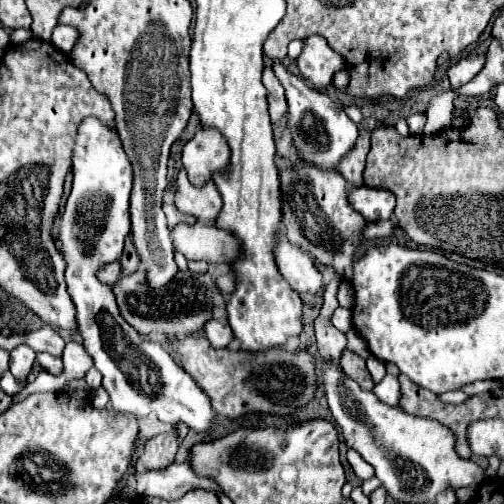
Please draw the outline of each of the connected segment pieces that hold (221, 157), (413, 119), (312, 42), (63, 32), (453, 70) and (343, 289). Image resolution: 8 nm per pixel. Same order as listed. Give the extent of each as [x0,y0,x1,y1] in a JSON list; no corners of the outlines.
[[183,129,229,187],[405,113,427,135],[297,35,345,89],[51,25,79,53],[447,55,487,89],[337,281,353,309]]

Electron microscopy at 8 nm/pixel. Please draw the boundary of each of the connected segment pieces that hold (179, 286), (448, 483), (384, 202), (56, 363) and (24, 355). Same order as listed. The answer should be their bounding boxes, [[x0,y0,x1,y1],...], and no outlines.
[[113,269,227,339],[319,359,485,503],[349,187,395,221],[37,353,61,375],[9,343,36,381]]

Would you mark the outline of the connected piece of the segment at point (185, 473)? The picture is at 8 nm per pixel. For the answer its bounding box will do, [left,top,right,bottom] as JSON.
[137,463,221,499]

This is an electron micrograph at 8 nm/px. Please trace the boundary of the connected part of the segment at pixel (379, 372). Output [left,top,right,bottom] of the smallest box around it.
[367,355,387,385]

